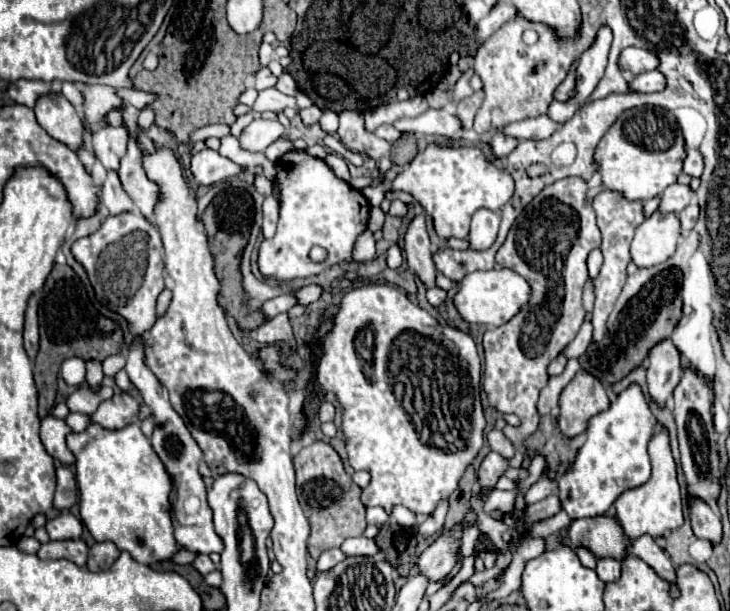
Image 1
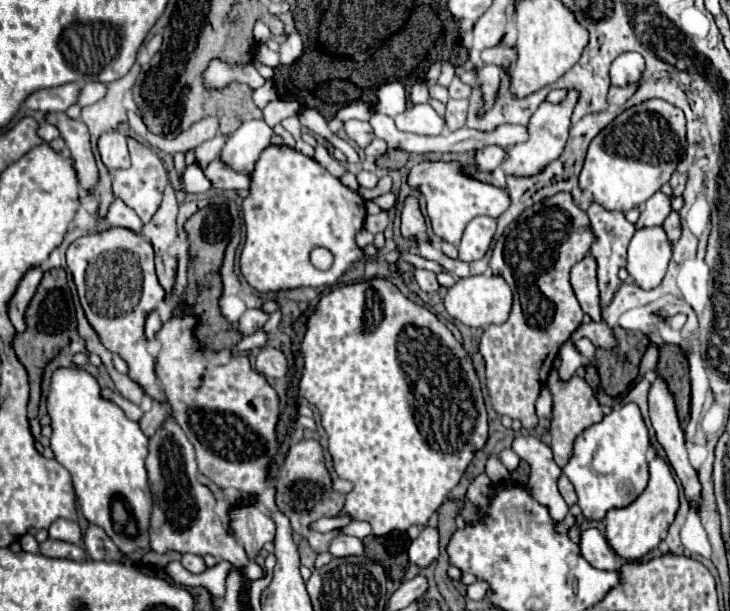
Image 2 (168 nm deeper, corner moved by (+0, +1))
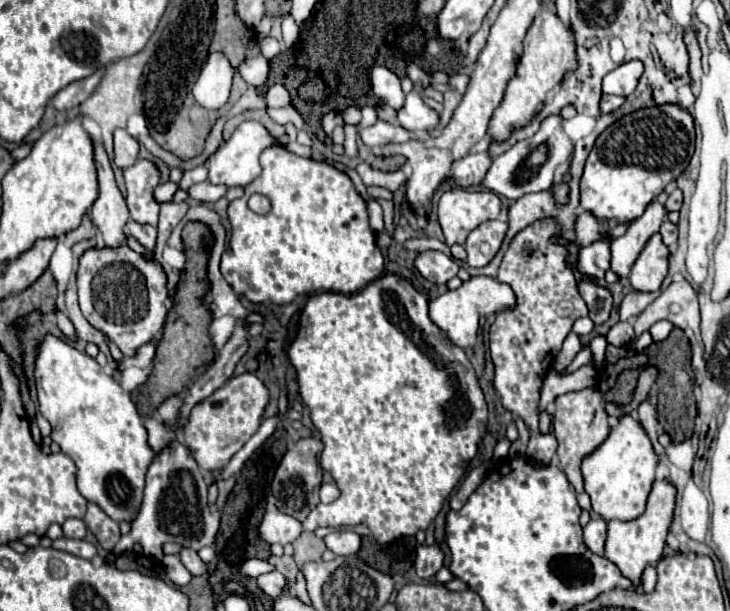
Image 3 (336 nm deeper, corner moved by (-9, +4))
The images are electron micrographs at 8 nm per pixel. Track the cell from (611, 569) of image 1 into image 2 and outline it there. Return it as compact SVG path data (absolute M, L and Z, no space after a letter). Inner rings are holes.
M589 528L581 534L581 554L583 558L599 568L599 570L617 570L617 556L615 552L609 548L605 536L595 530L595 528Z

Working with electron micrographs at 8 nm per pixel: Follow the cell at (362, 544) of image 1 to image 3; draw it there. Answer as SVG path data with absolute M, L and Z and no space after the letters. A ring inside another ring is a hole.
M332 531L324 537L324 543L334 555L354 555L360 549L360 535L352 531Z

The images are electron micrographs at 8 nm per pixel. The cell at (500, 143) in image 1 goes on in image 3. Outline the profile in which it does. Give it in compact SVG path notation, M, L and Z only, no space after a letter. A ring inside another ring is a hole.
M468 153L466 157L452 163L452 179L458 187L468 189L472 185L480 185L486 169L490 167L490 155L484 153Z

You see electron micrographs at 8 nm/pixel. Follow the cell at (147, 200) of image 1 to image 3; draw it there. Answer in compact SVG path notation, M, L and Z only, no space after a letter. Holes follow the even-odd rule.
M136 161L132 167L124 171L126 179L126 203L130 209L130 217L136 223L152 225L158 223L158 209L160 205L154 201L152 191L158 185L160 173L154 163L150 161Z

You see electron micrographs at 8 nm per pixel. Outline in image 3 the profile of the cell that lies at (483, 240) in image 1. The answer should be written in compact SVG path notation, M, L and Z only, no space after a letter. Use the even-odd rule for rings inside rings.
M502 219L484 221L482 225L478 225L468 235L468 241L464 245L464 249L468 251L466 263L470 267L484 267L484 265L488 265L494 259L494 255L498 253L506 231L508 231L508 223L502 221Z

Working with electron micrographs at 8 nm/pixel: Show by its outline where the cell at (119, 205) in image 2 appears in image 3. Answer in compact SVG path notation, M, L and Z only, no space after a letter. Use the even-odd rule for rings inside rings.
M130 221L128 233L130 233L130 235L148 251L148 253L154 251L154 245L156 245L156 227L138 225L136 221Z

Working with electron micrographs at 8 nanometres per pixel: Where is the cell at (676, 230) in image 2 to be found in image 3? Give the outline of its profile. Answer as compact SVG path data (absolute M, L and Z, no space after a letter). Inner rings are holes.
M664 221L662 227L660 227L660 235L662 235L664 245L672 245L678 239L678 227L674 223L670 223L670 221Z

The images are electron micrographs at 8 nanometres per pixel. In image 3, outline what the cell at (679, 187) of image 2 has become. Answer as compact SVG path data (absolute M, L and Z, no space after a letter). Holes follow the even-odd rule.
M674 187L674 189L672 189L672 193L670 193L668 201L664 203L664 207L666 207L666 211L668 211L668 213L670 213L670 211L678 211L678 209L682 207L682 193L680 193L680 189L678 189L678 187Z

